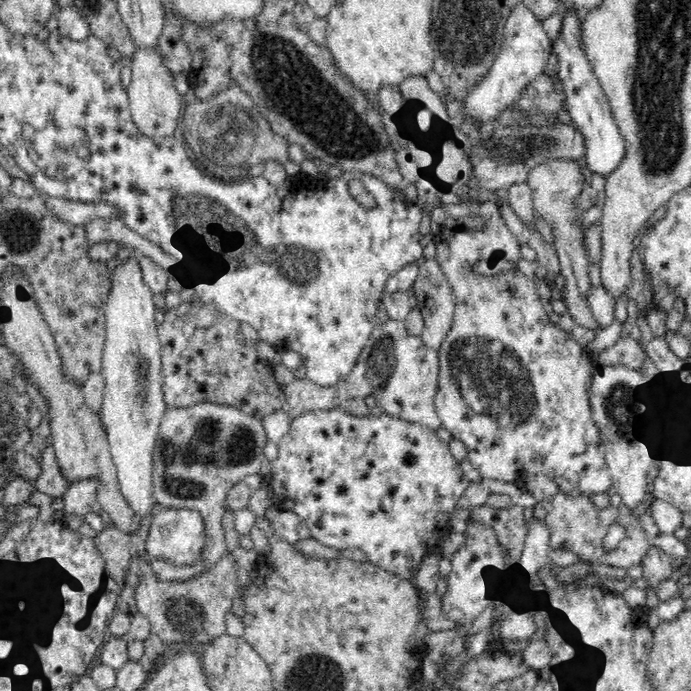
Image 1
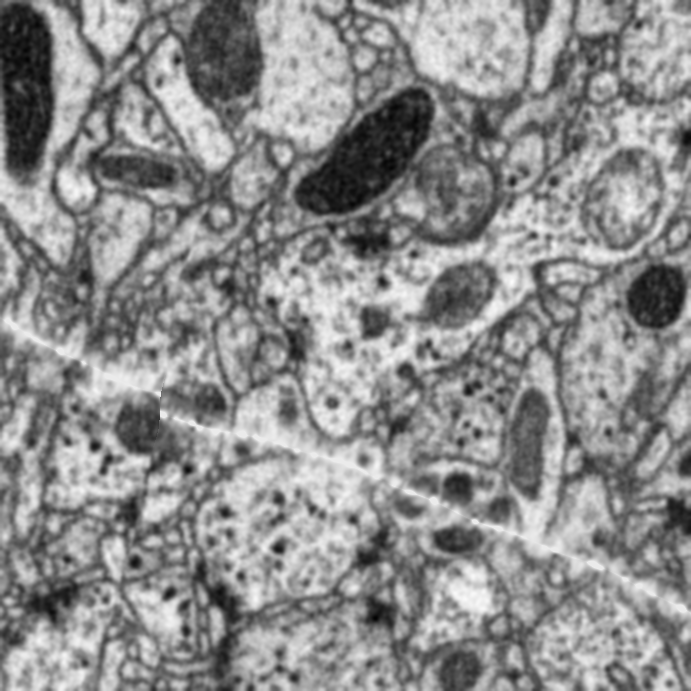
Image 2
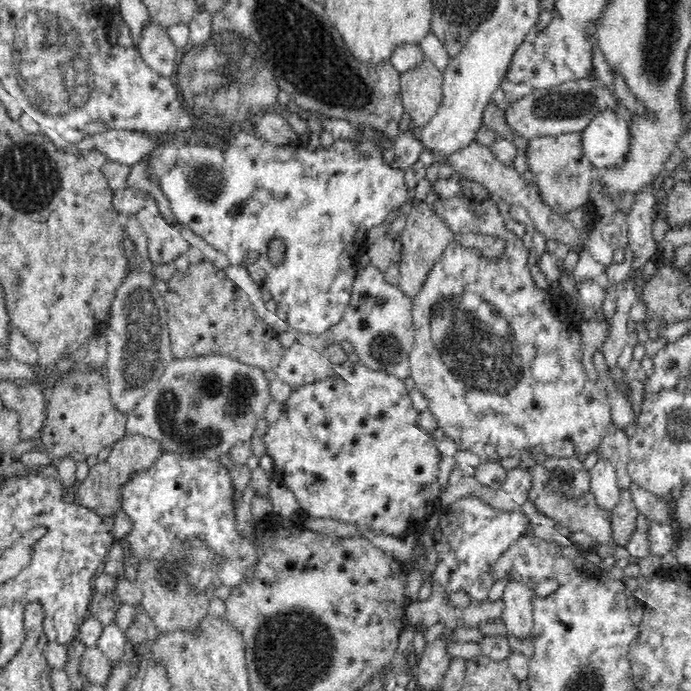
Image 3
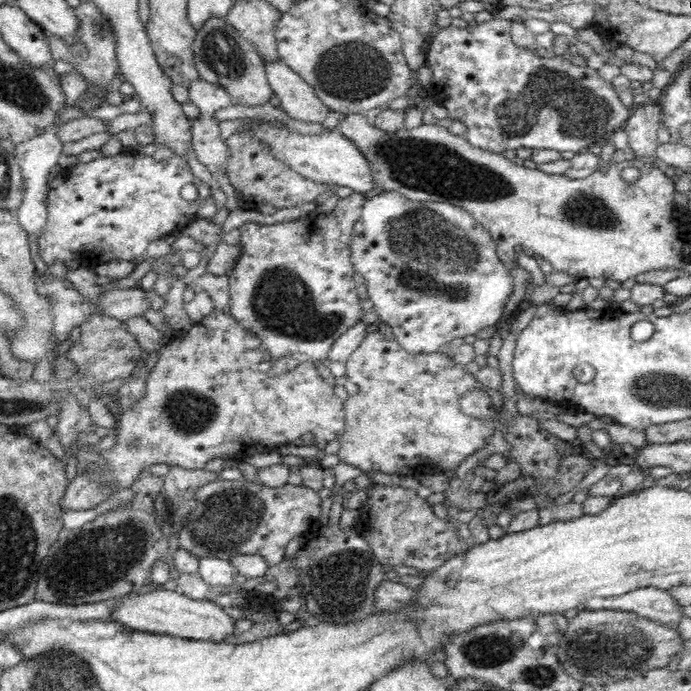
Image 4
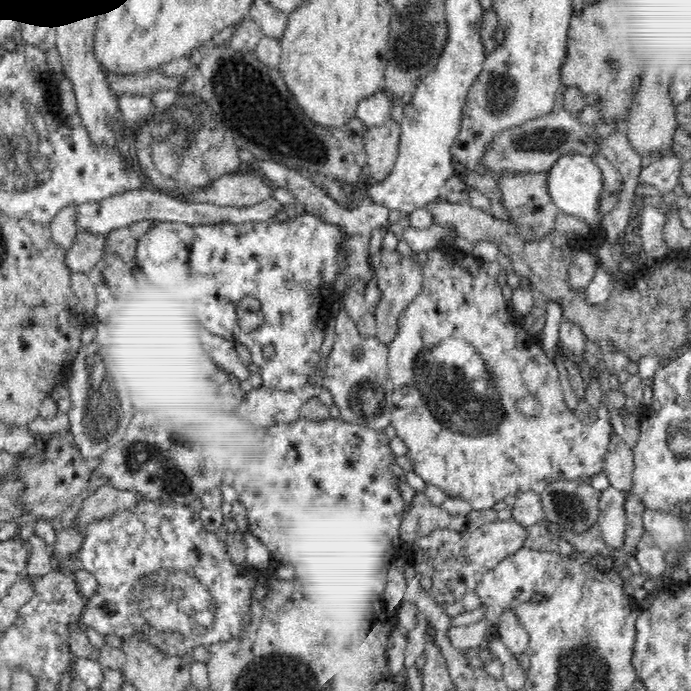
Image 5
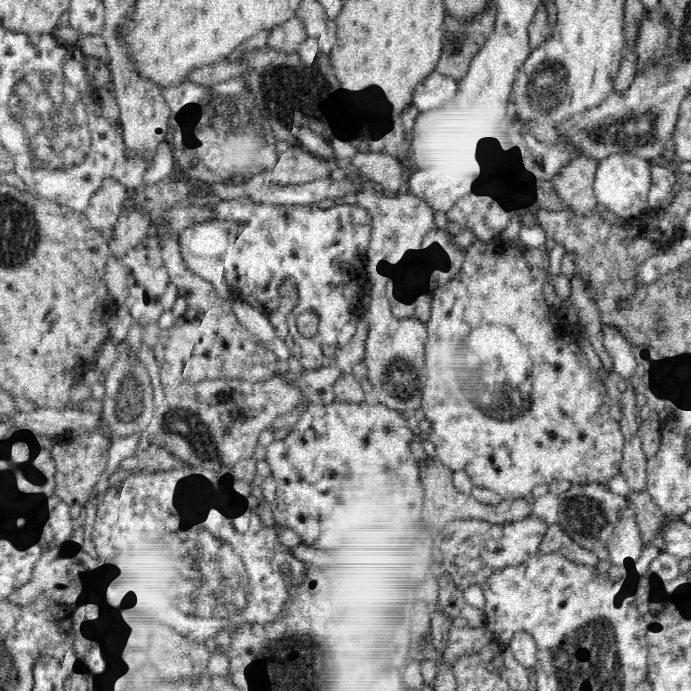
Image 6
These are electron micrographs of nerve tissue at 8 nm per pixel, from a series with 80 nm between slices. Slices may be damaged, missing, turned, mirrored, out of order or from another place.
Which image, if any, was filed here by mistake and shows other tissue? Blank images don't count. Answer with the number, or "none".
4

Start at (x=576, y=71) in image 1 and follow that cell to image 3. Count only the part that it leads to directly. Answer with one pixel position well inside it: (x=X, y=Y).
(x=606, y=142)

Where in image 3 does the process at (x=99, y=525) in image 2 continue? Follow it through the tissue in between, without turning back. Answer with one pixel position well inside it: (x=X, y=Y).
(x=583, y=515)

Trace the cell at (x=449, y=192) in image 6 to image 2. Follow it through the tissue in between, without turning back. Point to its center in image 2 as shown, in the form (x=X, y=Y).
(x=194, y=122)

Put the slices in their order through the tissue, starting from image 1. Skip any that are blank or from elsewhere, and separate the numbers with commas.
1, 2, 3, 5, 6

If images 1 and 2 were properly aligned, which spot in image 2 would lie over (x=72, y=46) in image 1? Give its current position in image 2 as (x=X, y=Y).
(x=609, y=110)

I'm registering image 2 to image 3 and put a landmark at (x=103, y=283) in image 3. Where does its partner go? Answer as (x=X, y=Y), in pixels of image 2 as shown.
(x=571, y=395)

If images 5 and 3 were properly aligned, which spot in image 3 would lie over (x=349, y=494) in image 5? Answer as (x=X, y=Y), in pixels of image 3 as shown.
(x=383, y=457)

